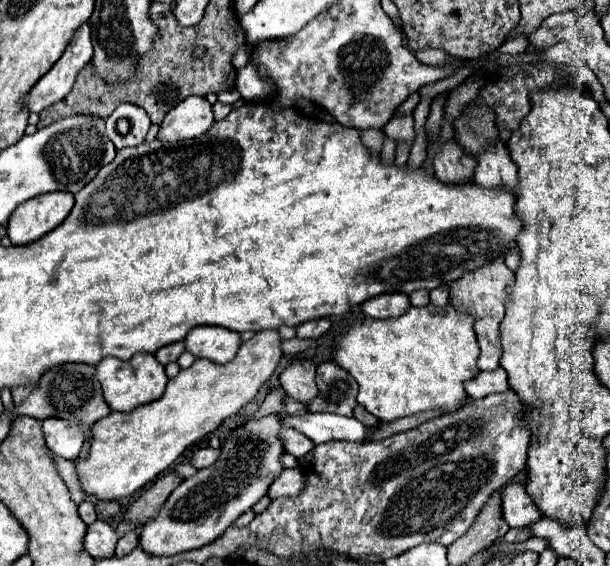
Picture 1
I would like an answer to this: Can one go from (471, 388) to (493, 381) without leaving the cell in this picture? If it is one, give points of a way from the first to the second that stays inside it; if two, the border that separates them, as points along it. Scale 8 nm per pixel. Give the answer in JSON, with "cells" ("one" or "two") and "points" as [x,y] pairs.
{"cells":"one","points":[[486,383]]}

